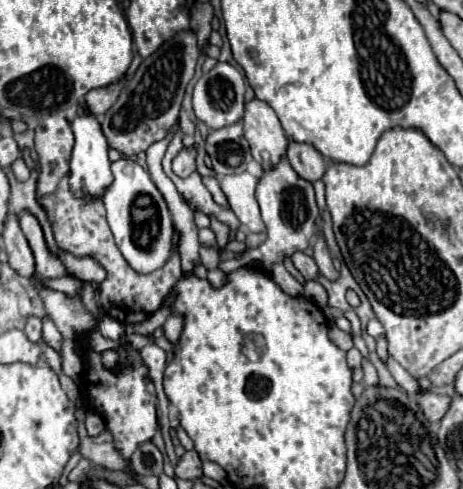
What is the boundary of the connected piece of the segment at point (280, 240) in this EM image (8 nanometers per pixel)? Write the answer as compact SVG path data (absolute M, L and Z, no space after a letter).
M283 158L275 168L263 172L257 186L257 202L261 208L261 216L267 228L267 240L243 256L221 260L219 270L231 272L239 266L257 266L257 268L269 268L275 262L281 262L285 256L291 256L295 250L305 250L315 234L315 218L317 218L317 204L315 204L315 192L313 184L307 180L301 180L297 172L289 166L289 162Z

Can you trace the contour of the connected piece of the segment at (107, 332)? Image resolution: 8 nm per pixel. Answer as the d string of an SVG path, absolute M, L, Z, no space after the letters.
M103 318L103 322L99 324L99 332L109 338L109 340L119 340L125 334L125 326L113 318Z

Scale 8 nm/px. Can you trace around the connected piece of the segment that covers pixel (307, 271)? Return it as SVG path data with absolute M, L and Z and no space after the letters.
M295 252L293 256L291 256L291 260L293 260L293 264L295 264L295 268L307 278L307 280L315 280L317 278L317 274L319 274L319 270L317 270L317 264L315 264L315 260L311 258L311 256L307 256L305 252Z

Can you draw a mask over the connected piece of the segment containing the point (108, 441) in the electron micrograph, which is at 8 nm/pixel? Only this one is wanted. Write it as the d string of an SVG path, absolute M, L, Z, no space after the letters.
M77 414L79 424L79 454L87 458L89 462L109 468L109 470L125 470L129 464L119 456L119 452L113 446L113 438L107 430L103 430L99 436L87 436L85 430L85 414Z

